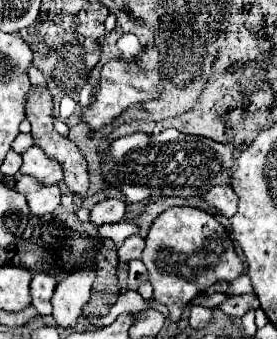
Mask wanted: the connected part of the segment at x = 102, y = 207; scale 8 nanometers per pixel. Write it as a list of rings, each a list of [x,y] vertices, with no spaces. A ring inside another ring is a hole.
[[[107,199],[107,201],[101,201],[97,203],[93,209],[91,209],[91,215],[89,215],[89,223],[93,225],[105,225],[105,223],[119,223],[125,215],[127,207],[123,201],[119,199]]]

